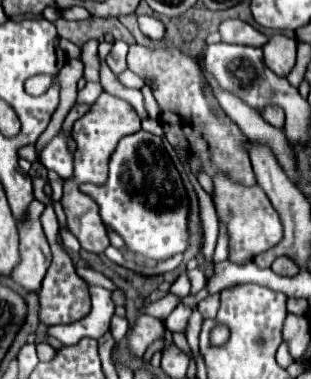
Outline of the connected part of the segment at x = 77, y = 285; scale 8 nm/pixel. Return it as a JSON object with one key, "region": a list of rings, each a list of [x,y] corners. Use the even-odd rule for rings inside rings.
{"region":[[[59,178],[56,181],[50,182],[52,187],[51,200],[52,203],[46,205],[44,213],[42,213],[42,227],[48,240],[50,247],[52,247],[52,265],[46,271],[46,277],[42,281],[42,289],[40,289],[40,319],[46,325],[58,325],[58,323],[74,323],[82,317],[86,317],[90,313],[90,295],[88,295],[88,285],[82,277],[76,275],[74,265],[68,257],[68,253],[64,251],[64,247],[56,241],[58,237],[58,219],[54,211],[53,203],[60,201],[63,194],[63,180]]]}

